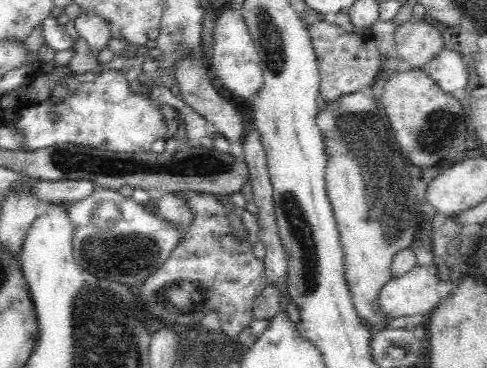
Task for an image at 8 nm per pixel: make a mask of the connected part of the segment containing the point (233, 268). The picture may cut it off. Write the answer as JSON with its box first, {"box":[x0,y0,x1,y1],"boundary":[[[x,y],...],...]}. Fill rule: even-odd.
{"box":[134,192,268,337],"boundary":[[[184,192],[183,199],[187,200],[187,206],[193,215],[192,224],[170,257],[134,289],[135,294],[139,292],[137,300],[145,308],[147,314],[165,322],[165,326],[176,324],[193,326],[194,323],[199,323],[208,312],[215,311],[219,315],[223,334],[237,337],[247,325],[255,320],[253,319],[255,299],[268,284],[264,261],[256,257],[255,248],[247,240],[248,236],[239,241],[232,234],[229,222],[227,222],[226,210],[215,195]]]}

